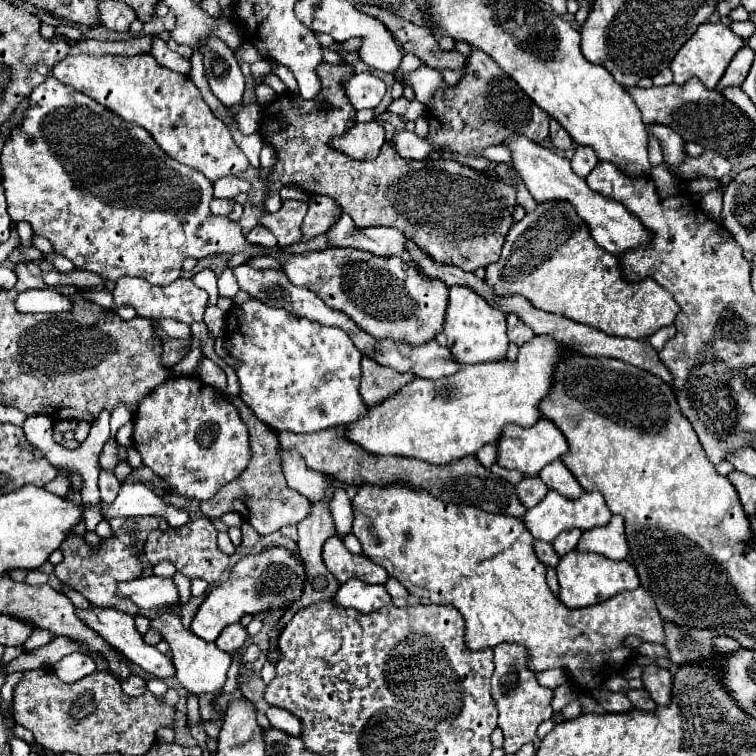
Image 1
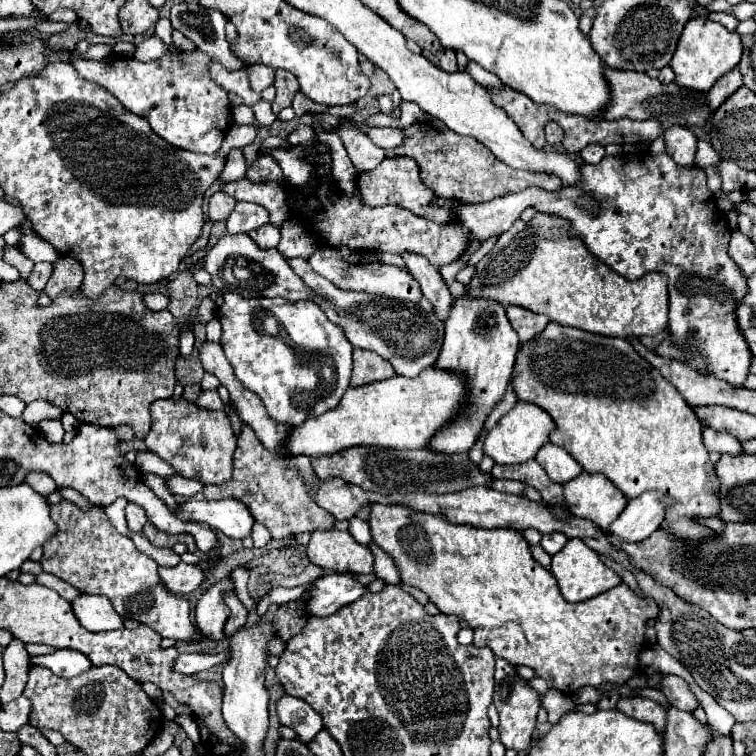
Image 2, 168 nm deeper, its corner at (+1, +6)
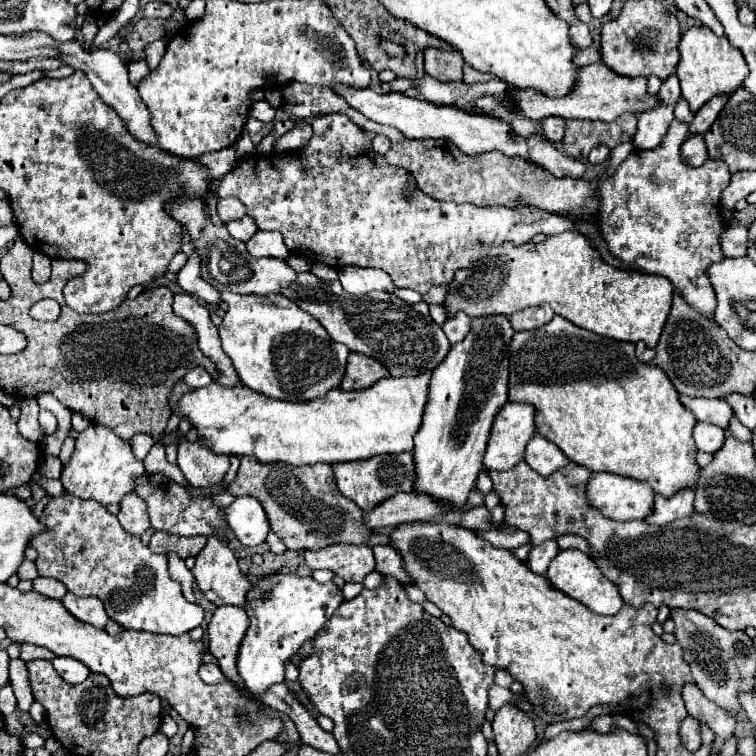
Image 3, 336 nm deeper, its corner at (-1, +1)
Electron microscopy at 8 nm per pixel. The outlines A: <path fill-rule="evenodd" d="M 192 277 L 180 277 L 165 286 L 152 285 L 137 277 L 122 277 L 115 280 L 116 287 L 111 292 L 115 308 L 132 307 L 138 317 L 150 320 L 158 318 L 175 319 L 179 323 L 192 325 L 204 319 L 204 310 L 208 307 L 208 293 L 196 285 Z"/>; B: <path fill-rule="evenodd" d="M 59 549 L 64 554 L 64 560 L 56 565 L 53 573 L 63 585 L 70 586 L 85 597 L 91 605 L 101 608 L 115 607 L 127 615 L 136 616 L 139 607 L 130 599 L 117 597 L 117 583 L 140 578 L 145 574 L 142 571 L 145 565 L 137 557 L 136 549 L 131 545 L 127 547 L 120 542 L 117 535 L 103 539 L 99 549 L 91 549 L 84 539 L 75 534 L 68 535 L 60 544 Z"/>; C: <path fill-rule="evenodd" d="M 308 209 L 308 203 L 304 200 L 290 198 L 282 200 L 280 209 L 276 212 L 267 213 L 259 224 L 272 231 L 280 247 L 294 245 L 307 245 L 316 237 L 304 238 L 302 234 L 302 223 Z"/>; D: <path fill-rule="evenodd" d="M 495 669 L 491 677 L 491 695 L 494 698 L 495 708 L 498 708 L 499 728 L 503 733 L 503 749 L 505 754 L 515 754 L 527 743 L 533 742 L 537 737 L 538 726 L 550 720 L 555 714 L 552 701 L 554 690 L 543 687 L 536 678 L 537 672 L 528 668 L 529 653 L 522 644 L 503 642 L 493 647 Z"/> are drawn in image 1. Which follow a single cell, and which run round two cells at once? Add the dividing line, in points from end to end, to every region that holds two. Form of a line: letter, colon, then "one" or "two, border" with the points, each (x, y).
A: one
B: one
C: one
D: one

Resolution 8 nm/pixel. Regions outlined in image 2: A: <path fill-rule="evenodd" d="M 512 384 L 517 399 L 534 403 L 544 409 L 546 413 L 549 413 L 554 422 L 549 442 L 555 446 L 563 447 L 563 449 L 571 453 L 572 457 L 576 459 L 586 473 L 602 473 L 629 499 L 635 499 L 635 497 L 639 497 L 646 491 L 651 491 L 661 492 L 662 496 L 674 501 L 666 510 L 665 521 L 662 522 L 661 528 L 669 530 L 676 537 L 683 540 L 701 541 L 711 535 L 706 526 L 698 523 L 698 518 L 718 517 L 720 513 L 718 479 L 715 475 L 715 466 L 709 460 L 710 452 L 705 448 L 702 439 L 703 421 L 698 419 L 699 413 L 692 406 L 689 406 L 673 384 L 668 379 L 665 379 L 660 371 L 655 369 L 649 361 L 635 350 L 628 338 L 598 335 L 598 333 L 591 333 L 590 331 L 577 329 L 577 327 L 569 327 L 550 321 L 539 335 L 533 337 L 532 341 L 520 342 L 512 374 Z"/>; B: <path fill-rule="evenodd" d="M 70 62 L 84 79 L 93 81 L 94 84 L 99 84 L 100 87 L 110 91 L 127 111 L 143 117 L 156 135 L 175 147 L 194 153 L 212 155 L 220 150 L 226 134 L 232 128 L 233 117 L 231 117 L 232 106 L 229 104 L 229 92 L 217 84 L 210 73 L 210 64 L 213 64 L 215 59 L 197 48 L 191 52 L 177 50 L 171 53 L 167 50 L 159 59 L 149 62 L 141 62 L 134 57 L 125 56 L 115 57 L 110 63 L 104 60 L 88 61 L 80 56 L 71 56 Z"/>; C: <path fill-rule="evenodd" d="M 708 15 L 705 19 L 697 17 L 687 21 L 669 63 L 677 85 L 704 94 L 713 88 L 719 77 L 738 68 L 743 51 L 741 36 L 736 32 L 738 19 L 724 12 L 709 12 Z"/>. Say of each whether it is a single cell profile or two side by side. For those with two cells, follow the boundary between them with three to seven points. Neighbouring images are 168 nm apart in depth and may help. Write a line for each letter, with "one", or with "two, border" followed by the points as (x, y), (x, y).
A: one
B: one
C: two, border (707, 18), (721, 24), (735, 32)

